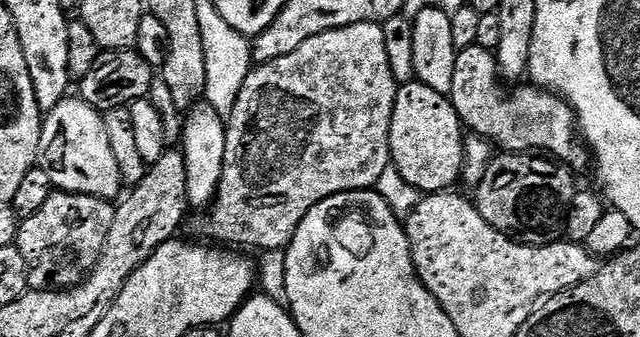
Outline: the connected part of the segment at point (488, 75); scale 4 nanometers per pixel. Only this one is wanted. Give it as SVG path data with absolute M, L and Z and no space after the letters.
M474 44L459 51L449 97L456 114L473 135L489 140L491 145L498 147L499 144L499 149L507 152L549 154L574 170L584 167L586 160L588 164L588 152L580 139L577 119L561 96L537 86L514 86L510 93L506 93L505 87L491 49Z

